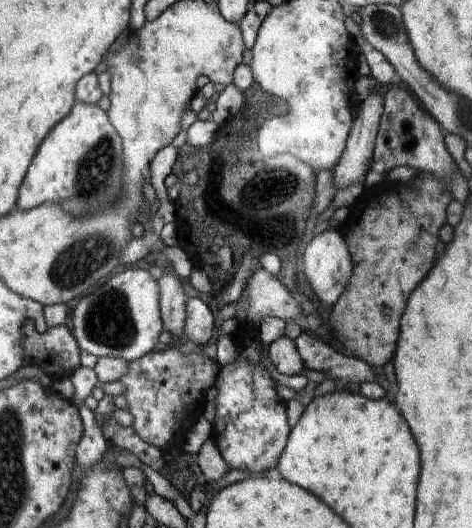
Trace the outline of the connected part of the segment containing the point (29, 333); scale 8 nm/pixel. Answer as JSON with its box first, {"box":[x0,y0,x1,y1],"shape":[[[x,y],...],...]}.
{"box":[22,320,81,382],"shape":[[[31,320],[26,322],[23,328],[24,338],[22,346],[24,347],[24,365],[34,364],[41,368],[46,375],[53,378],[53,382],[57,378],[63,376],[71,377],[72,373],[79,367],[79,355],[81,355],[80,347],[77,345],[74,335],[71,335],[69,329],[65,325],[47,328],[42,334],[36,329]]]}

